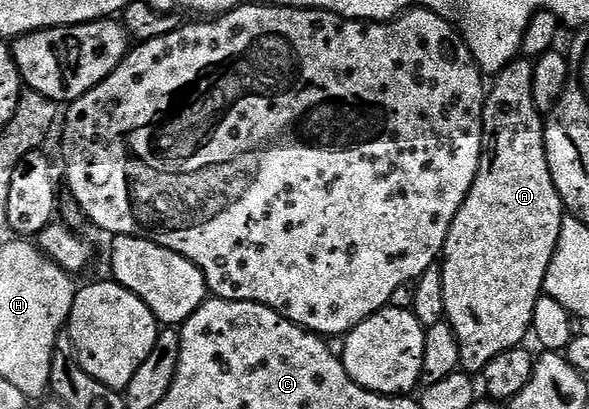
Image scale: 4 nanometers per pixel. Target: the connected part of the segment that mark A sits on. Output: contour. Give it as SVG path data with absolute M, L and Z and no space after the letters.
M529 58L512 60L505 69L496 73L497 80L488 89L485 97L485 113L483 122L483 138L481 139L481 161L479 170L475 174L475 182L463 202L463 206L455 214L451 222L451 230L445 239L443 259L440 261L441 278L443 280L443 306L445 307L445 320L452 326L453 334L457 339L460 367L470 374L479 374L499 354L518 347L524 336L530 335L533 326L533 311L535 302L543 295L545 287L545 275L549 269L551 258L555 254L555 246L559 242L559 230L561 229L561 217L566 215L567 209L561 196L555 190L555 182L551 178L551 170L545 153L545 120L542 113L537 111L533 101L533 66L534 61Z

